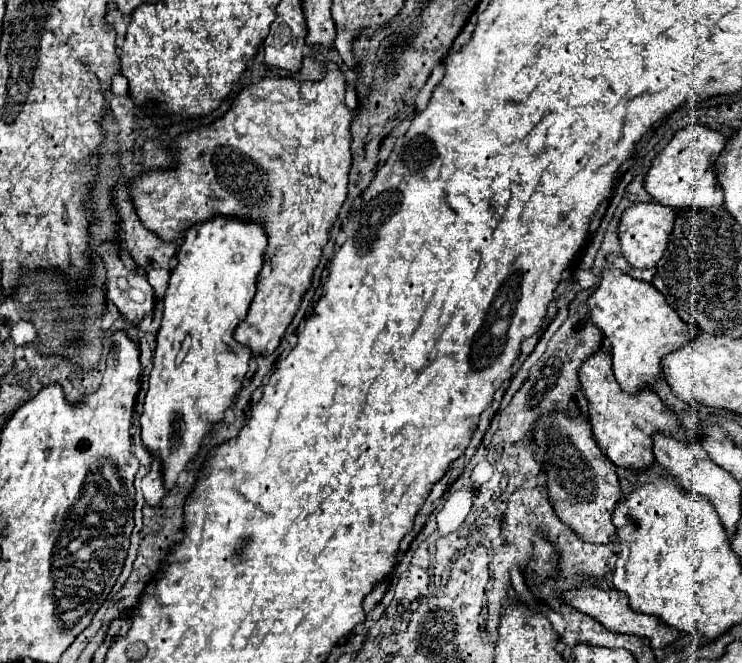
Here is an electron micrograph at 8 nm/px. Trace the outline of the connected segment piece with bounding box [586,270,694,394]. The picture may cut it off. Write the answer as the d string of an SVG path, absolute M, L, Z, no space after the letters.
M602 270L600 286L586 300L590 320L612 342L612 370L626 392L636 392L642 384L650 386L662 372L660 358L672 350L682 348L692 336L694 328L684 324L678 314L662 300L654 284L636 280L622 270Z

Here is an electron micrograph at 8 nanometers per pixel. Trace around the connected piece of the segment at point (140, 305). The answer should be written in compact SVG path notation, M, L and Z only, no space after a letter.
M102 242L96 252L106 266L106 296L116 304L120 314L138 324L154 308L154 294L146 294L146 286L140 286L140 278L132 278L132 270L124 262L116 262L116 244Z

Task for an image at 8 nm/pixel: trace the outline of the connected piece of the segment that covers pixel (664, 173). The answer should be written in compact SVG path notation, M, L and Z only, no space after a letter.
M692 124L688 128L682 128L674 134L674 138L668 142L668 146L656 154L652 160L652 166L644 178L644 188L646 192L660 202L662 206L670 208L686 208L686 206L696 206L696 208L710 208L710 206L720 206L722 204L722 188L716 180L714 172L714 162L718 154L724 148L726 138L702 124Z

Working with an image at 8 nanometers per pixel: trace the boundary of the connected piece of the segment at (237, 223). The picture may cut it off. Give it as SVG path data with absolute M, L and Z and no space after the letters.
M214 216L194 224L184 234L184 244L178 250L178 266L172 270L164 296L164 316L156 334L158 346L154 350L150 388L140 416L142 442L160 458L164 486L168 490L174 488L178 474L198 452L210 426L222 420L224 410L232 404L248 372L252 352L240 346L232 334L246 318L254 298L266 246L266 226L238 216Z

